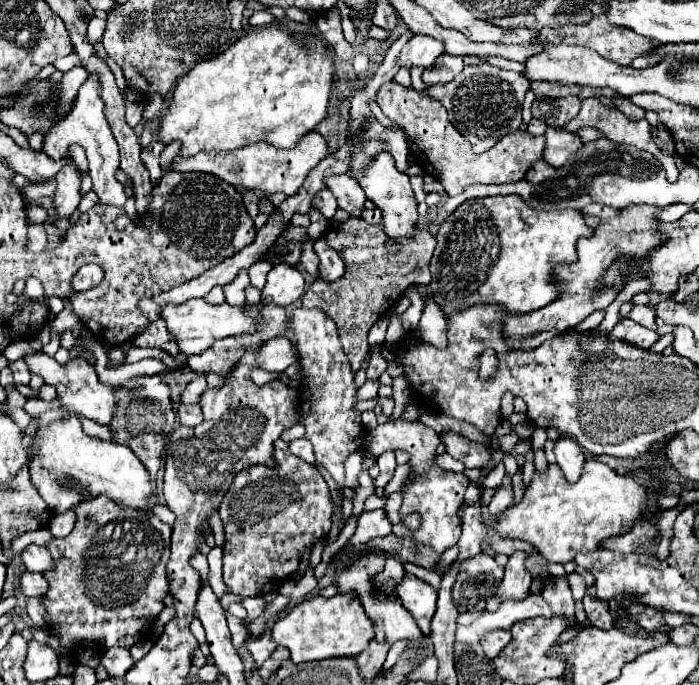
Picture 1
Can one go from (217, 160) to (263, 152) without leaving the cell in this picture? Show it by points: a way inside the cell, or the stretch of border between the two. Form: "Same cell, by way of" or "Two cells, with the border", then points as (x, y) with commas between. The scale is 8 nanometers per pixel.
Same cell, by way of (241, 158)

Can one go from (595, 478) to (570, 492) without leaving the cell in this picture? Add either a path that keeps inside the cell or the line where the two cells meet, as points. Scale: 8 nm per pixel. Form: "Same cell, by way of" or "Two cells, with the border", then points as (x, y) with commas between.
Same cell, by way of (583, 486)

